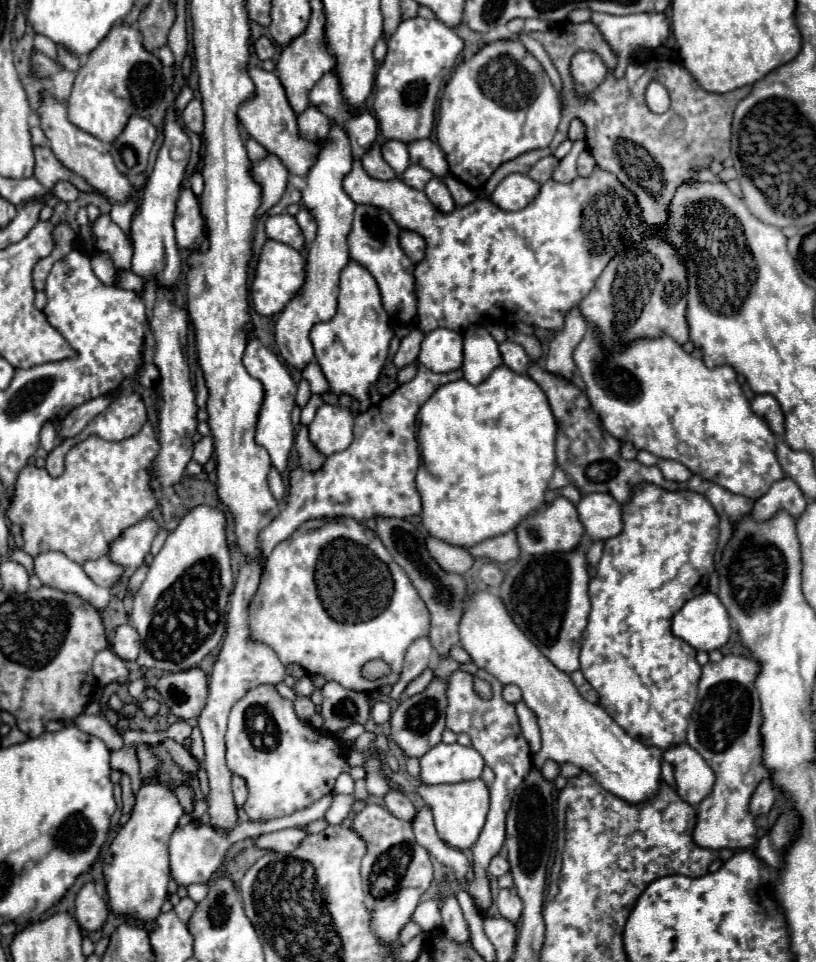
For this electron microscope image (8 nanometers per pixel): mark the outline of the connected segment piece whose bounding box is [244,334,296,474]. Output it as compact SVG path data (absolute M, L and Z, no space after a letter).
M252 334L244 352L244 366L250 376L258 378L264 384L264 404L258 416L258 426L256 426L256 442L264 446L272 458L274 468L284 474L288 470L288 454L294 444L294 426L290 420L290 412L294 408L294 398L296 398L296 384L288 372L288 368L278 360L274 352L264 348L258 338Z

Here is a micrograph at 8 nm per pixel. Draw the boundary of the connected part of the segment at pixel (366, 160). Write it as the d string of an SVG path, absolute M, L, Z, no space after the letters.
M372 144L372 148L368 148L368 152L364 152L362 166L364 166L364 170L372 178L378 178L378 180L392 180L392 178L396 178L394 170L384 162L378 144Z

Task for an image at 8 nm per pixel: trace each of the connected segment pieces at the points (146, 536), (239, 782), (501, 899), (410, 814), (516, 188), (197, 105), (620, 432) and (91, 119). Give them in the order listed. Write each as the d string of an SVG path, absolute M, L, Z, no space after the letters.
M144 518L132 528L126 528L112 544L108 558L114 564L124 568L124 578L130 578L144 562L144 556L150 552L150 544L158 534L160 526L152 518Z
M232 776L232 792L234 792L234 802L236 806L242 806L248 798L248 788L246 788L246 780L240 776Z
M500 888L500 894L496 898L496 906L498 906L498 912L512 922L516 922L520 918L522 908L524 908L516 888Z
M390 790L390 792L384 796L384 804L386 804L386 808L388 808L396 818L400 818L400 820L410 820L410 822L412 822L414 816L416 816L416 810L414 810L412 802L410 802L408 796L402 794L402 792Z
M510 174L496 186L496 190L488 198L498 208L512 212L526 208L538 194L538 188L540 186L526 174Z
M194 98L182 112L182 122L186 124L188 130L196 132L196 134L202 134L202 120L204 120L204 112L202 112L202 100Z
M590 328L584 340L574 350L574 362L586 384L586 394L592 410L600 416L602 426L618 440L632 442L636 450L648 450L650 454L676 460L684 464L692 474L702 476L708 482L720 484L730 492L758 500L768 488L784 478L780 462L776 460L776 436L768 428L766 420L756 416L750 402L744 398L736 372L732 366L706 368L700 358L692 358L672 338L638 340L620 354L610 354L604 362L604 350L598 344L598 334Z
M114 26L110 34L92 50L90 58L80 66L76 74L76 82L72 88L72 94L68 98L68 120L78 126L80 130L96 136L98 140L112 142L120 132L124 130L124 124L130 120L130 116L138 112L156 112L162 106L162 64L160 60L146 52L142 46L142 36L138 30L130 26Z

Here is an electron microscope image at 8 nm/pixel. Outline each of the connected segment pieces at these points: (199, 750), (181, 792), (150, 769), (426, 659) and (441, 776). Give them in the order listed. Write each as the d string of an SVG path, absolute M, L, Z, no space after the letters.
M194 728L192 730L192 736L190 736L190 754L198 760L198 762L202 762L204 760L204 742L202 742L202 736L200 736L200 730L198 728Z
M178 786L178 788L174 788L174 792L180 798L180 804L184 806L184 810L186 812L192 810L192 790L190 790L190 786Z
M146 744L138 746L138 760L140 760L140 774L144 782L154 780L156 768L158 768L158 758L146 748Z
M420 638L416 642L412 642L412 646L406 652L406 662L404 662L404 670L400 674L400 680L392 686L390 698L400 698L406 684L410 680L414 680L416 676L422 674L422 670L430 664L430 656L432 656L432 644L428 638Z
M436 744L420 758L420 780L424 784L444 784L480 778L484 758L472 746Z

